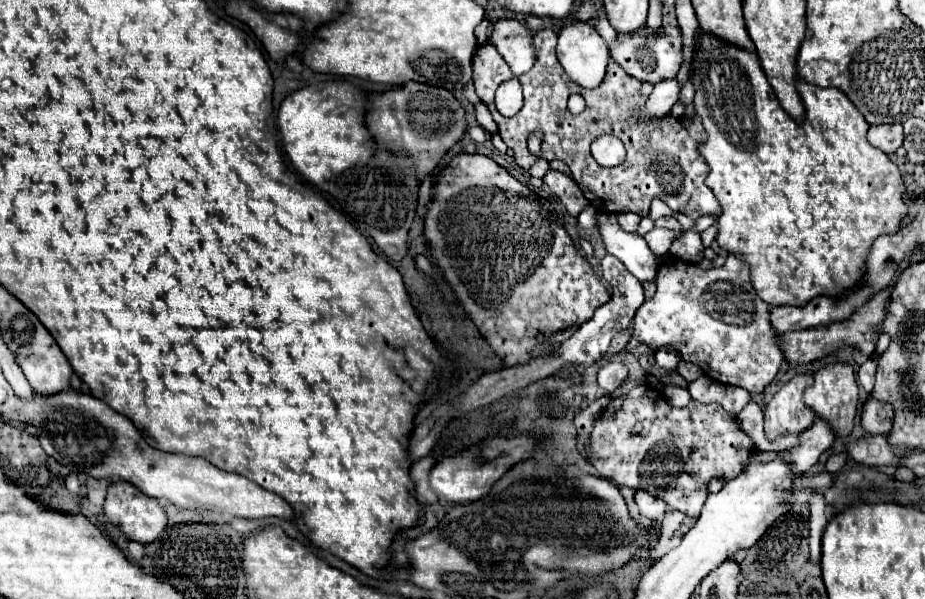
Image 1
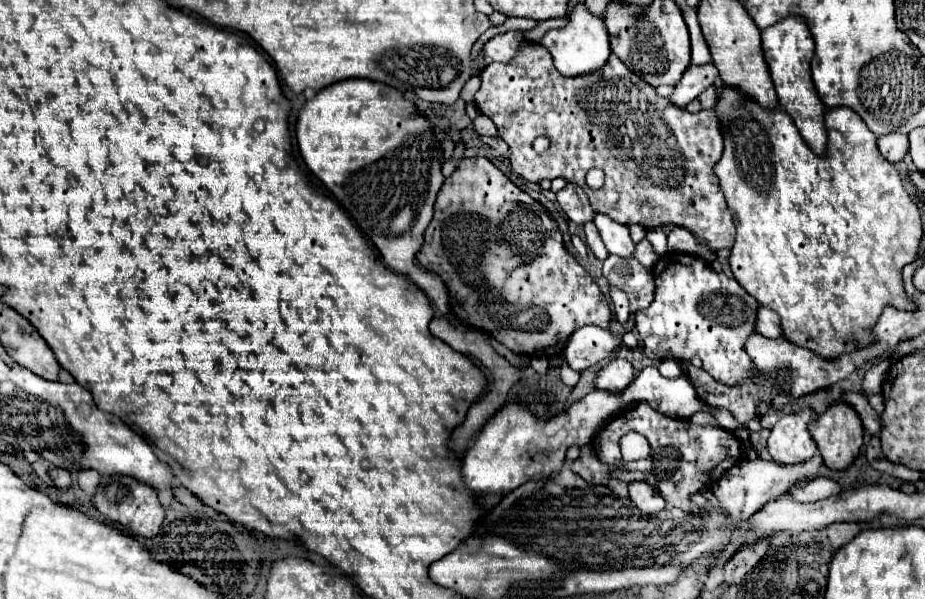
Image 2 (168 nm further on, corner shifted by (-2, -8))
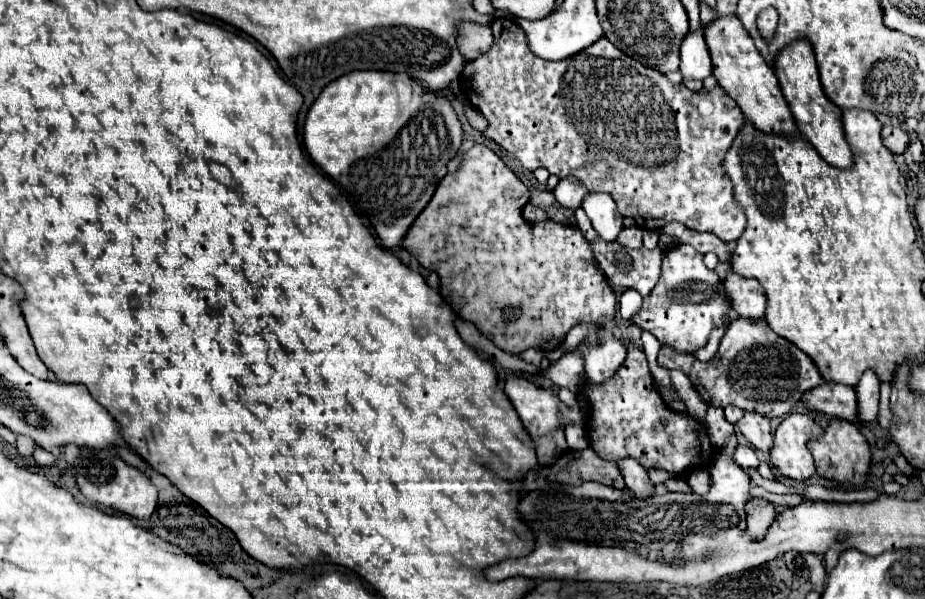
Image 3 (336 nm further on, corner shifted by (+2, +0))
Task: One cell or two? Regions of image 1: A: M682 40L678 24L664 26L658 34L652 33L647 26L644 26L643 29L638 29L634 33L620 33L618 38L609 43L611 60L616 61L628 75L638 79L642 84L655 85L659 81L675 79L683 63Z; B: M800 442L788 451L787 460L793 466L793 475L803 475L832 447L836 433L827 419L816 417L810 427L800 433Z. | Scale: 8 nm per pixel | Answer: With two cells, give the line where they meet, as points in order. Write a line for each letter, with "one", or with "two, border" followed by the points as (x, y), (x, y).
A: one
B: one

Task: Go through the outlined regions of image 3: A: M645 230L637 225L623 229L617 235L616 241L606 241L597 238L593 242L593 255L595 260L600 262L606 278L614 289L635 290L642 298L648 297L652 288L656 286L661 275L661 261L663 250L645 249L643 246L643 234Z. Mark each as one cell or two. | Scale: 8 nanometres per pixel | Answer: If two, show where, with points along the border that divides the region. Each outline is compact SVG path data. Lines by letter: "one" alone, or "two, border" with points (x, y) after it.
A: two, border (616, 241), (631, 248), (642, 246)

